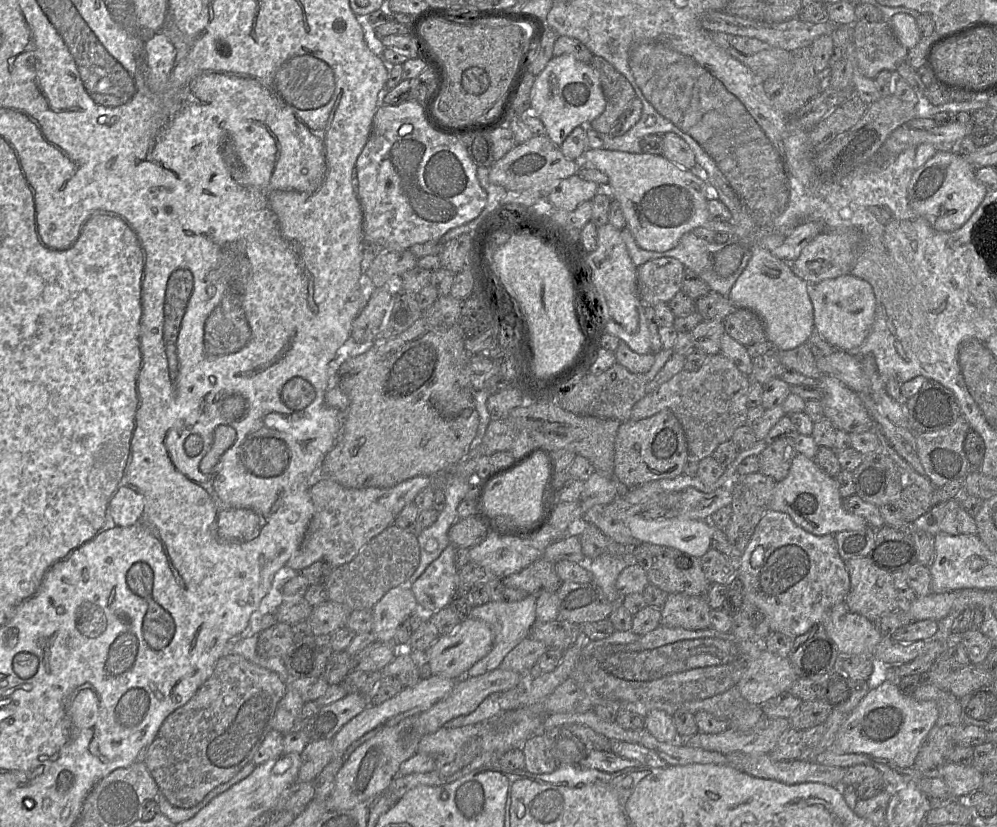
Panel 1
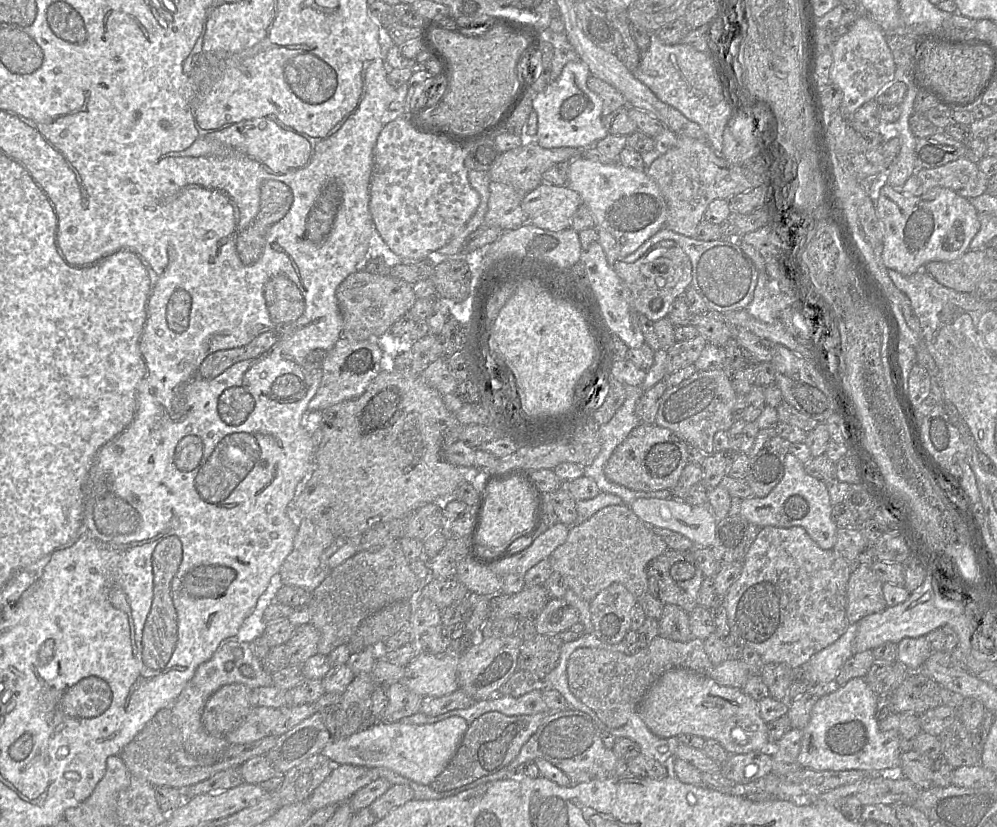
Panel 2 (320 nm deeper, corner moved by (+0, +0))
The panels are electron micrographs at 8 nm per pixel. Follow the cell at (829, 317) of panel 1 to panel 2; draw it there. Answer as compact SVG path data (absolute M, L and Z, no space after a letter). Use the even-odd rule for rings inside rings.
M885 184L880 189L875 210L877 218L882 223L882 262L887 269L902 275L912 275L931 261L948 262L959 258L968 251L970 242L980 229L977 211L969 199L943 187L933 187L921 196L906 197L901 193L901 188Z

